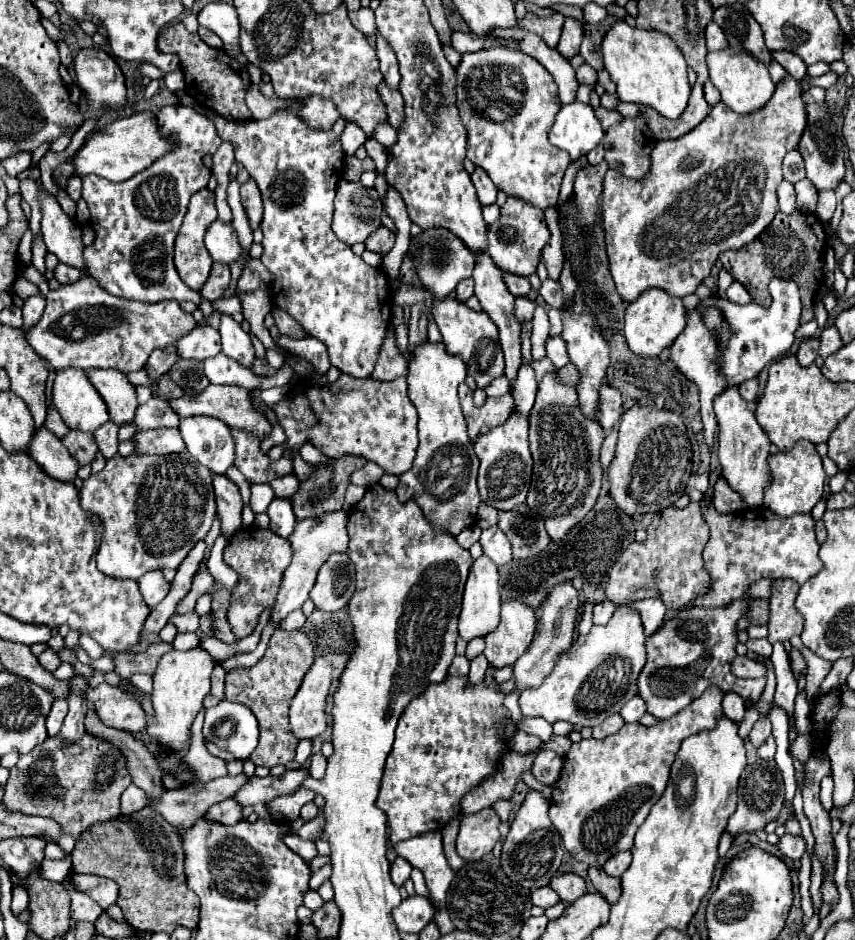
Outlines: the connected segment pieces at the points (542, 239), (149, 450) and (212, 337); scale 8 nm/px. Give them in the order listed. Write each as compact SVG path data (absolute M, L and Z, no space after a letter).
M517 197L507 199L507 203L501 207L501 217L493 225L489 225L487 235L489 235L487 253L493 259L493 263L501 271L519 277L531 277L537 271L543 247L549 243L549 229L543 211L535 209L533 205L527 205L527 201L519 201Z
M177 429L137 431L133 435L133 443L135 443L135 453L139 455L171 455L171 453L181 453L185 449Z
M211 325L195 327L177 341L177 355L183 359L205 361L219 353L219 331Z

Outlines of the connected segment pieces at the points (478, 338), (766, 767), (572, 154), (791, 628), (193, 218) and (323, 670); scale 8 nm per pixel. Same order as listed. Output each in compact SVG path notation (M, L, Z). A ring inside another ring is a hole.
M445 297L445 299L433 299L433 319L443 335L443 345L449 355L459 355L469 375L475 379L477 387L489 385L495 377L503 375L503 351L501 343L497 343L497 325L491 321L491 317L485 311L473 311L465 303L459 303L457 299Z
M757 759L753 765L747 765L745 771L739 777L739 803L737 811L729 817L727 831L731 835L737 835L739 831L759 831L769 821L777 821L781 809L783 809L783 779L781 771L775 765L775 761L763 761Z
M571 103L561 107L553 125L549 127L549 141L569 153L569 161L577 161L587 151L597 147L603 139L603 129L591 105Z
M777 579L771 585L769 597L769 635L771 643L787 641L793 635L801 635L803 617L795 609L795 597L799 593L799 583L793 579Z
M201 189L199 193L195 193L189 201L189 209L187 215L183 219L183 225L175 237L175 253L173 253L173 261L175 261L175 269L179 273L179 277L183 279L183 283L195 291L199 291L203 287L203 283L209 277L213 259L205 249L203 237L207 231L207 225L211 225L211 221L217 219L217 209L215 209L215 195L209 189Z
M315 657L293 697L289 721L297 739L315 739L327 729L325 703L331 687L333 665L325 657Z

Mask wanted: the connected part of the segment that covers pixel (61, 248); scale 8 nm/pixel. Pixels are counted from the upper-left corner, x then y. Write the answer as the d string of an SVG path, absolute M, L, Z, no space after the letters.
M49 193L39 195L43 219L41 219L41 233L43 241L47 245L47 251L53 253L61 263L71 265L79 269L81 273L87 273L85 261L83 261L83 241L81 241L81 227L73 217L67 217L63 209L59 209L59 203Z

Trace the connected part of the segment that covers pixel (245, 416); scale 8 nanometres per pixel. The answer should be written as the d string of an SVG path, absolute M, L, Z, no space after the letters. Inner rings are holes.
M209 385L205 391L201 391L199 395L183 395L179 399L171 399L169 401L171 409L179 415L179 417L191 417L191 415L209 415L209 417L215 417L231 427L239 427L239 429L251 429L257 437L265 439L269 433L271 433L271 425L269 421L257 413L253 407L251 407L251 397L249 397L249 391L247 389L239 389L239 387L233 387L233 385Z

